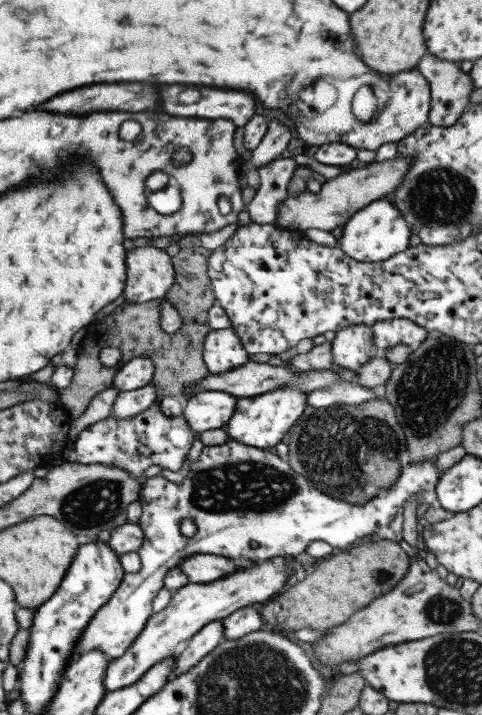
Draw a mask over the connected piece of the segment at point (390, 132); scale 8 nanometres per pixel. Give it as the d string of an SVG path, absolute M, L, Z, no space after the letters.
M418 68L402 71L398 74L386 76L386 82L390 82L390 98L379 111L376 111L374 120L360 122L352 120L350 124L342 124L342 130L338 132L326 132L318 134L308 128L304 132L304 138L308 144L323 145L333 142L341 142L352 146L357 150L377 150L387 142L397 142L414 134L418 128L422 128L428 121L431 103L429 82L418 71Z

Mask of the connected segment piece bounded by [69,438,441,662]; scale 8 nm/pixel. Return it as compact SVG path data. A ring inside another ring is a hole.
M228 439L225 443L216 446L203 446L202 452L193 464L190 471L180 484L166 480L164 476L157 475L148 478L139 495L143 514L138 524L144 532L142 547L137 551L141 558L141 569L136 573L125 574L120 586L110 597L97 614L83 629L77 645L74 647L70 662L77 660L80 654L88 650L101 650L110 659L121 657L126 649L136 640L136 637L145 627L146 622L153 615L152 603L159 590L164 588L164 577L166 573L193 554L215 554L222 555L235 560L247 562L268 561L274 556L301 556L310 542L323 541L336 548L349 548L372 535L376 539L390 540L398 544L404 541L404 512L403 504L410 497L418 498L418 506L422 504L431 505L438 500L436 484L440 478L441 471L436 468L435 460L424 462L409 462L402 467L398 479L392 487L379 489L374 497L364 506L353 506L341 499L334 499L329 495L310 487L310 482L298 475L289 466L289 462L282 461L281 457L273 454L268 449L260 449L248 446L234 439ZM190 519L197 528L192 538L182 536L180 522Z

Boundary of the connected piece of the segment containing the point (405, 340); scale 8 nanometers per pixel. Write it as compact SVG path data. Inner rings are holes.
M393 318L375 322L372 326L373 339L380 352L398 345L424 342L428 331L407 318Z

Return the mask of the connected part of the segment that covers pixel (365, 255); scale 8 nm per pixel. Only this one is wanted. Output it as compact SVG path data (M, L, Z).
M382 198L361 208L343 224L338 246L344 255L358 262L379 262L406 250L410 246L410 235L410 227L398 207L390 200Z

